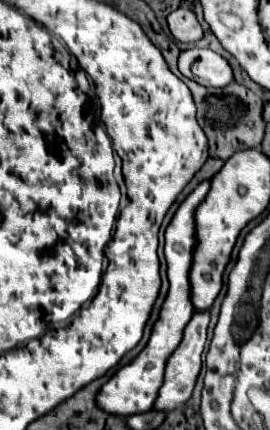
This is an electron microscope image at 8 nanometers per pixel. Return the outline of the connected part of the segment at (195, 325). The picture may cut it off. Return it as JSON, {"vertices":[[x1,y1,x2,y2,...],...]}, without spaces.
{"vertices":[[206,309,204,311,196,311,192,315,190,323,184,329,182,343,178,345,178,349,172,353,172,357,166,363,164,385,162,385,160,393,158,393,158,401,154,403,154,409,158,409,158,411,172,411,172,409,184,405,190,399,194,383,196,383,196,377,200,373,200,367,202,367,202,351,204,351,204,345,206,345,208,323,210,323,210,311,206,311]]}

